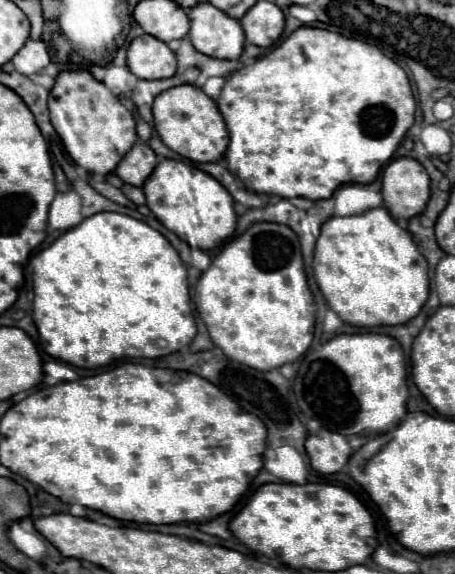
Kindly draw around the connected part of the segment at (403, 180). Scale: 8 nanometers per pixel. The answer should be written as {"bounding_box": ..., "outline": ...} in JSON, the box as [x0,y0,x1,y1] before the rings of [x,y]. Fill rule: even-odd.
{"bounding_box":[383,158,429,218],"outline":[[[395,158],[391,160],[385,170],[383,170],[383,198],[385,198],[385,208],[389,208],[389,212],[393,212],[393,218],[411,218],[417,216],[425,210],[425,204],[429,200],[429,174],[425,172],[425,168],[415,160],[415,158]]]}

